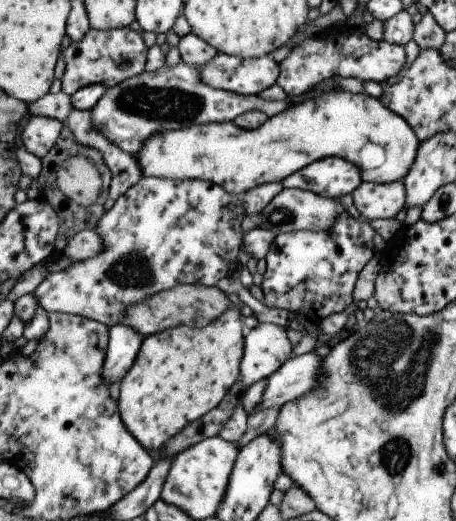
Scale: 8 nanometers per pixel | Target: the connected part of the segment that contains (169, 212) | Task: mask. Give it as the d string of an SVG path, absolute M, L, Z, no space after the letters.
M142 175L123 195L120 195L109 210L104 211L98 219L95 231L98 233L102 243L102 252L84 260L77 260L68 267L60 271L49 272L32 291L39 306L45 312L61 312L64 314L75 314L84 318L89 318L108 327L116 326L120 323L126 307L136 304L145 298L155 295L163 290L179 285L199 284L202 286L215 286L215 283L222 277L227 277L229 269L238 262L242 241L241 222L246 211L242 204L241 196L227 193L221 186L210 181L203 180L170 180L167 178L156 178Z

